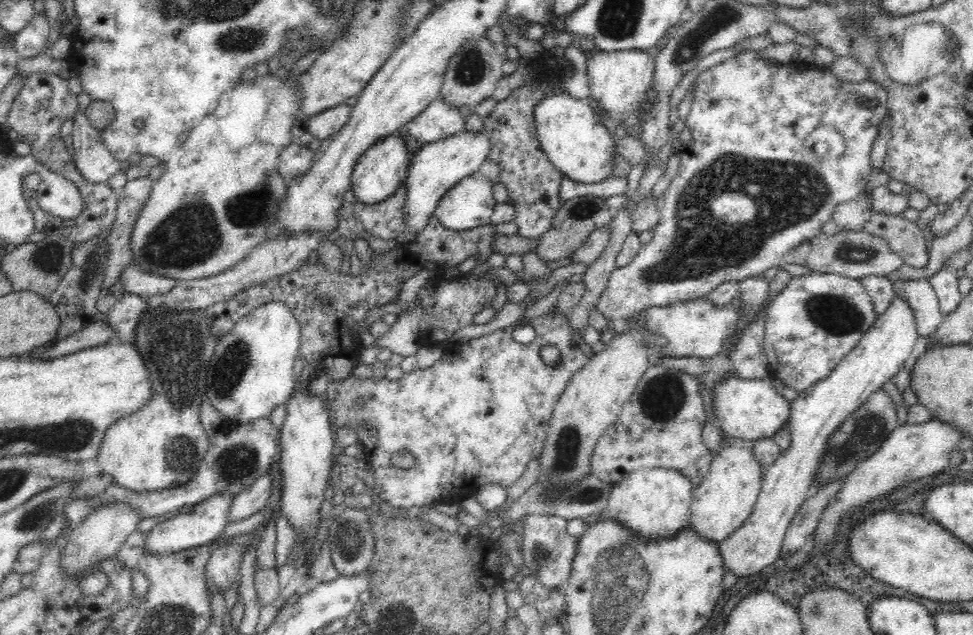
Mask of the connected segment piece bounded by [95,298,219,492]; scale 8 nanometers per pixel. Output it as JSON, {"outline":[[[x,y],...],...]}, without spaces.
{"outline":[[[152,298],[151,306],[138,318],[134,328],[133,343],[148,371],[152,397],[136,412],[118,418],[104,432],[95,460],[103,472],[112,474],[117,485],[142,492],[160,490],[188,482],[200,466],[209,447],[209,437],[200,421],[200,406],[207,388],[208,362],[216,350],[219,339],[211,331],[203,310],[170,310],[164,314],[159,298]]]}

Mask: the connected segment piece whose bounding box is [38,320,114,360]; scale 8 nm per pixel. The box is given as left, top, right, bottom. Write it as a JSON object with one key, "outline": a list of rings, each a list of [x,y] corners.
{"outline":[[[94,320],[82,330],[54,343],[52,348],[48,348],[44,354],[38,356],[38,360],[52,360],[82,349],[106,344],[112,338],[112,334],[114,334],[114,331],[112,331],[112,327],[106,321]]]}

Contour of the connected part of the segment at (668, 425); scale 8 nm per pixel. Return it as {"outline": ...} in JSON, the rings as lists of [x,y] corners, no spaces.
{"outline":[[[651,364],[638,381],[630,400],[624,403],[616,422],[606,428],[602,436],[599,436],[590,458],[590,474],[603,483],[613,484],[621,481],[634,470],[672,468],[684,474],[696,487],[708,474],[714,455],[700,437],[705,423],[706,414],[704,414],[697,375]]]}

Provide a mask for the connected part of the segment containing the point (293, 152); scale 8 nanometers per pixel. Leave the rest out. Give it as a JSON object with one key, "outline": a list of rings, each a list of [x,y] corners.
{"outline":[[[297,141],[288,144],[280,154],[278,171],[286,183],[292,183],[302,176],[306,176],[314,164],[316,154],[308,148],[302,147]]]}

